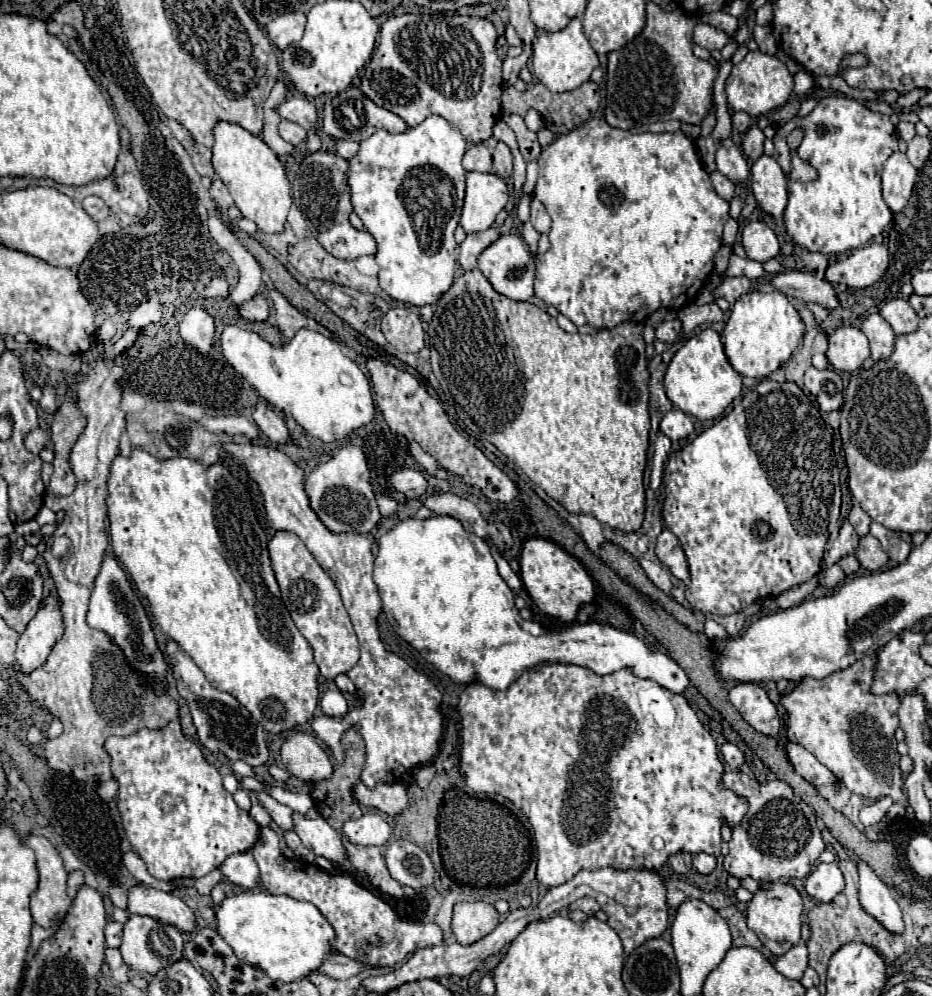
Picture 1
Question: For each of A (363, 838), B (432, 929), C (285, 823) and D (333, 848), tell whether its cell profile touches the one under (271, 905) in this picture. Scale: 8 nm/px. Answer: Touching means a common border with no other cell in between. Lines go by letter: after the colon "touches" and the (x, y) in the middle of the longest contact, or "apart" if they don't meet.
A: apart
B: touches (315, 906)
C: apart
D: apart

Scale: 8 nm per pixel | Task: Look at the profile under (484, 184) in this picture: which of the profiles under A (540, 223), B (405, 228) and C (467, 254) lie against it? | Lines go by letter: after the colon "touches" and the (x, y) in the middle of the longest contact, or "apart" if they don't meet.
A: apart
B: touches (463, 197)
C: touches (481, 231)

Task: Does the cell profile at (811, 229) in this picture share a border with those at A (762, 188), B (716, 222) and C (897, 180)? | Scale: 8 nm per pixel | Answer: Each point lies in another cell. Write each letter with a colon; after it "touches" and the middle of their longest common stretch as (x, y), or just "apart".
A: touches (787, 201)
B: apart
C: touches (880, 182)

